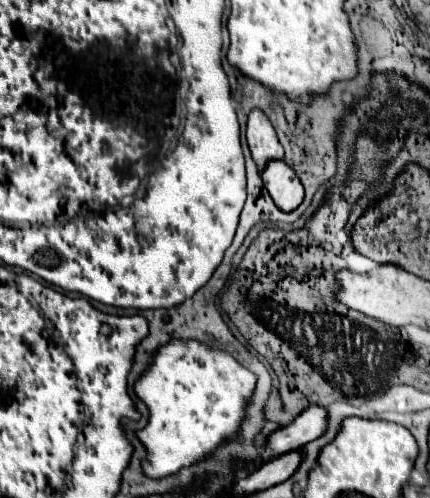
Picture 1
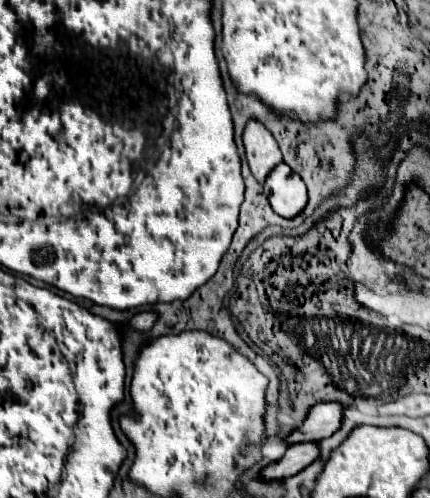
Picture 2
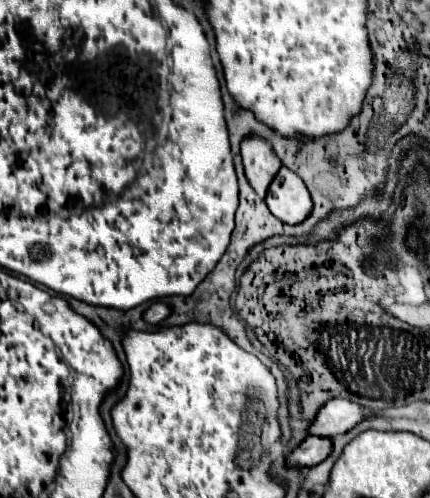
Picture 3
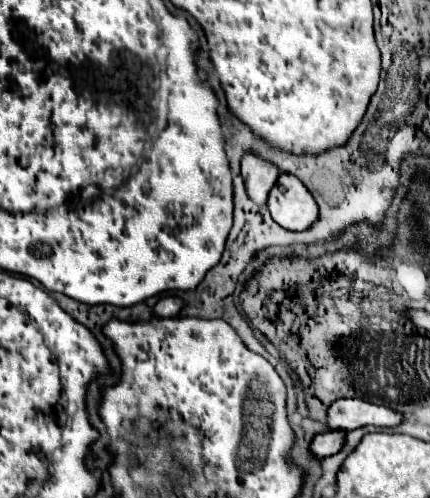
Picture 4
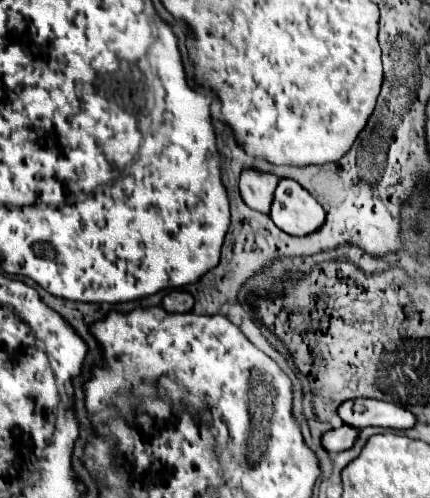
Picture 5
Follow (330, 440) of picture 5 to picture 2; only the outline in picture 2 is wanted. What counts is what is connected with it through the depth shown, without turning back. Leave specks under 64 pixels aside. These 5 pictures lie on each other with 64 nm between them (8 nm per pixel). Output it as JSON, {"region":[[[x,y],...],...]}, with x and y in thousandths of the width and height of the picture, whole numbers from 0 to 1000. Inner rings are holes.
{"region":[[[730,888],[684,892],[665,904],[665,912],[647,928],[633,928],[609,944],[609,964],[628,968],[628,964],[660,964],[670,956],[684,956],[707,936],[716,936],[735,916],[740,916],[740,900]]]}

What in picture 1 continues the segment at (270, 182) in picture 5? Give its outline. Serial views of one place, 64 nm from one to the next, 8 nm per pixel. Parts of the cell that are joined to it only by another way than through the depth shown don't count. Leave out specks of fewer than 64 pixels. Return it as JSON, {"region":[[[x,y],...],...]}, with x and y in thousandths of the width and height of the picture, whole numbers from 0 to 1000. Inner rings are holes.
{"region":[[[591,217],[581,225],[577,257],[572,257],[572,281],[577,281],[586,317],[600,329],[605,345],[614,341],[623,321],[660,317],[660,301],[647,285],[637,257],[633,257],[633,245],[605,217]]]}

